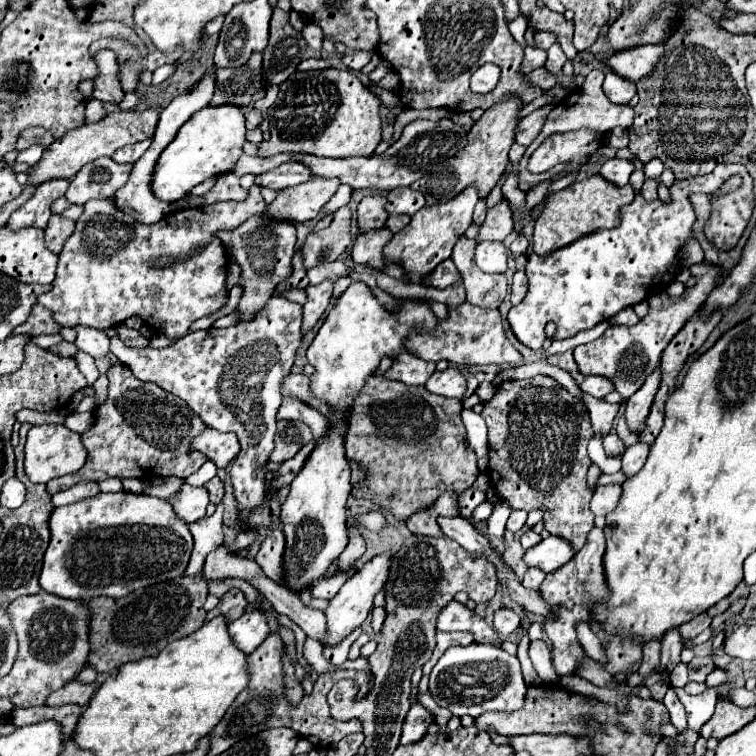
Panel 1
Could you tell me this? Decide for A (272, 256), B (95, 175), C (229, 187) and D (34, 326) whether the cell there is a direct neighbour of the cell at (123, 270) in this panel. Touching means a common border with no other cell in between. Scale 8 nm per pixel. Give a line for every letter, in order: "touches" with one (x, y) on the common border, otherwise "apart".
A: touches (235, 228)
B: touches (97, 199)
C: touches (219, 201)
D: touches (51, 314)

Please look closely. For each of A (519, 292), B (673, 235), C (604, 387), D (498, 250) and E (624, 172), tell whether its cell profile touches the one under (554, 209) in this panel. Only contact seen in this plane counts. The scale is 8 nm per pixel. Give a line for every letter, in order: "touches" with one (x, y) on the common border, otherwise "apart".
A: apart
B: touches (588, 233)
C: apart
D: apart
E: touches (611, 182)

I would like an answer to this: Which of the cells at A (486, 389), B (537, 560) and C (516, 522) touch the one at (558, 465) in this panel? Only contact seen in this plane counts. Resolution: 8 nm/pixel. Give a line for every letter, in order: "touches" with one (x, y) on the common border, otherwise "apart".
A: touches (493, 396)
B: touches (567, 540)
C: touches (520, 509)

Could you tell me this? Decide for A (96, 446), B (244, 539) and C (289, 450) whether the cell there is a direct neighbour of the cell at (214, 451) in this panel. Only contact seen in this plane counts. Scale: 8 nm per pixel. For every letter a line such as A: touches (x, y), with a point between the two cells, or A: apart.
A: touches (198, 451)
B: apart
C: apart

